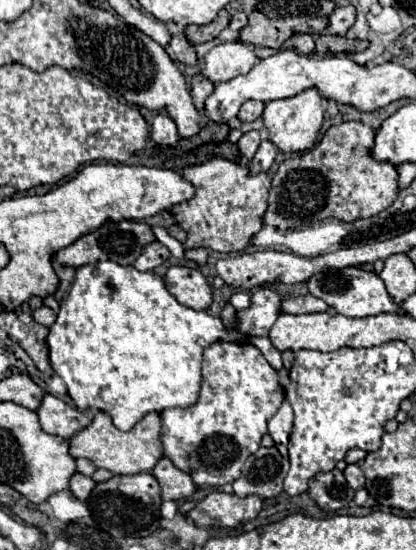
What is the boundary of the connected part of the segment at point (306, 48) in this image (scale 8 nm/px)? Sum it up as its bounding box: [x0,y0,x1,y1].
[291,34,315,54]

